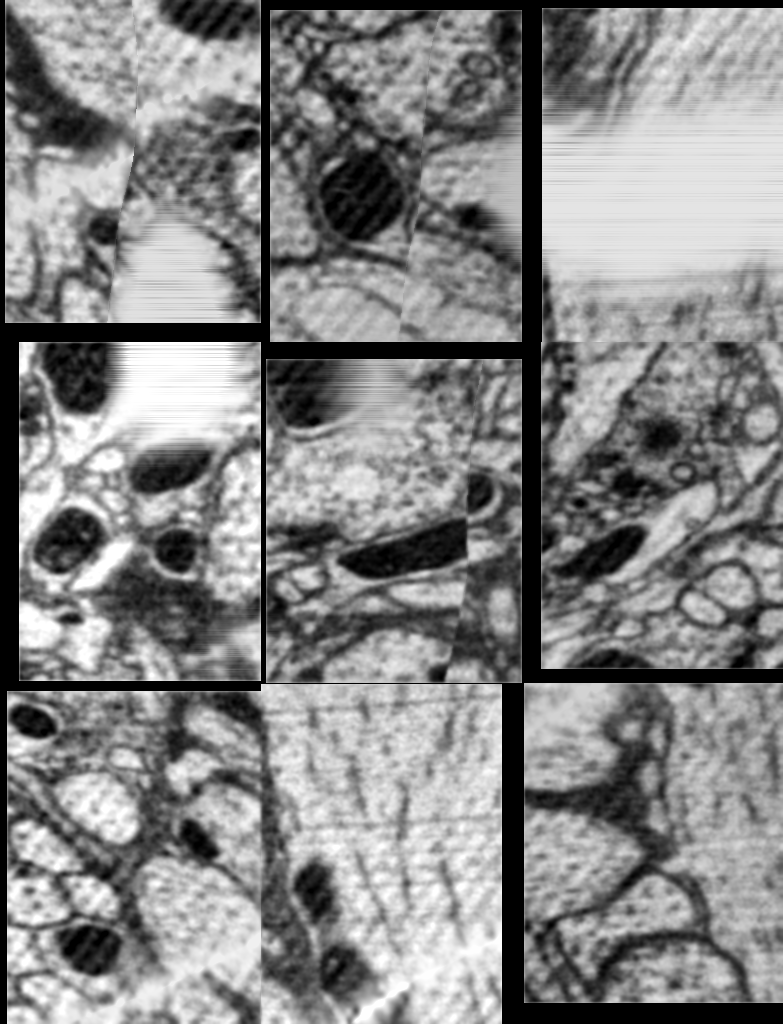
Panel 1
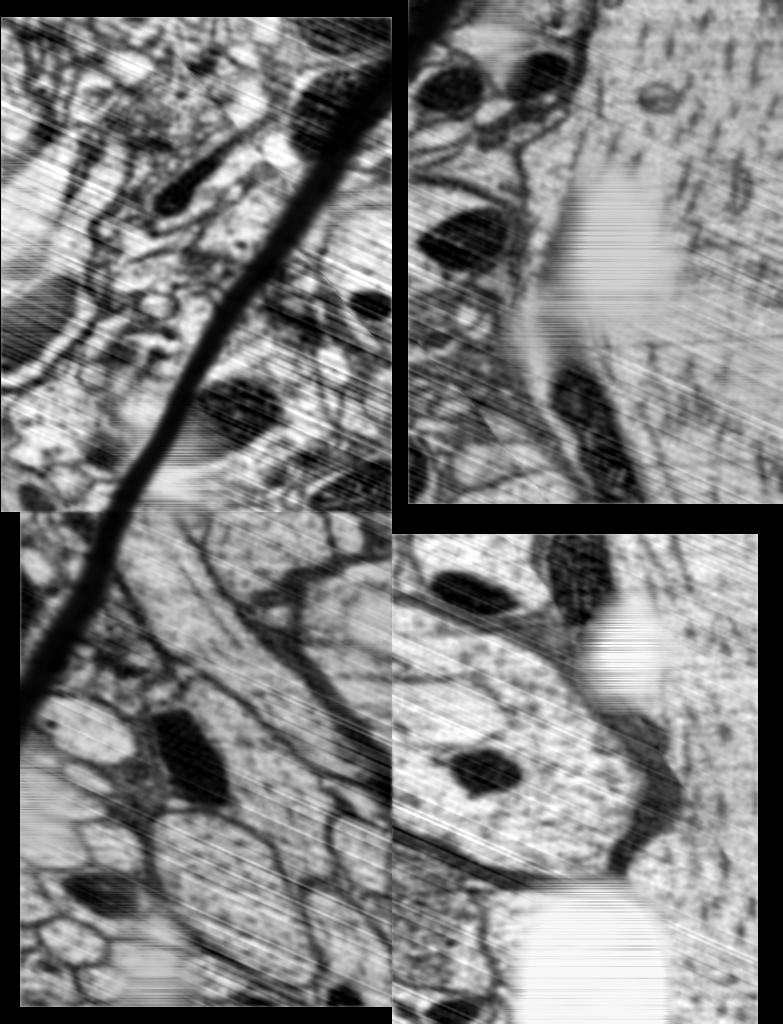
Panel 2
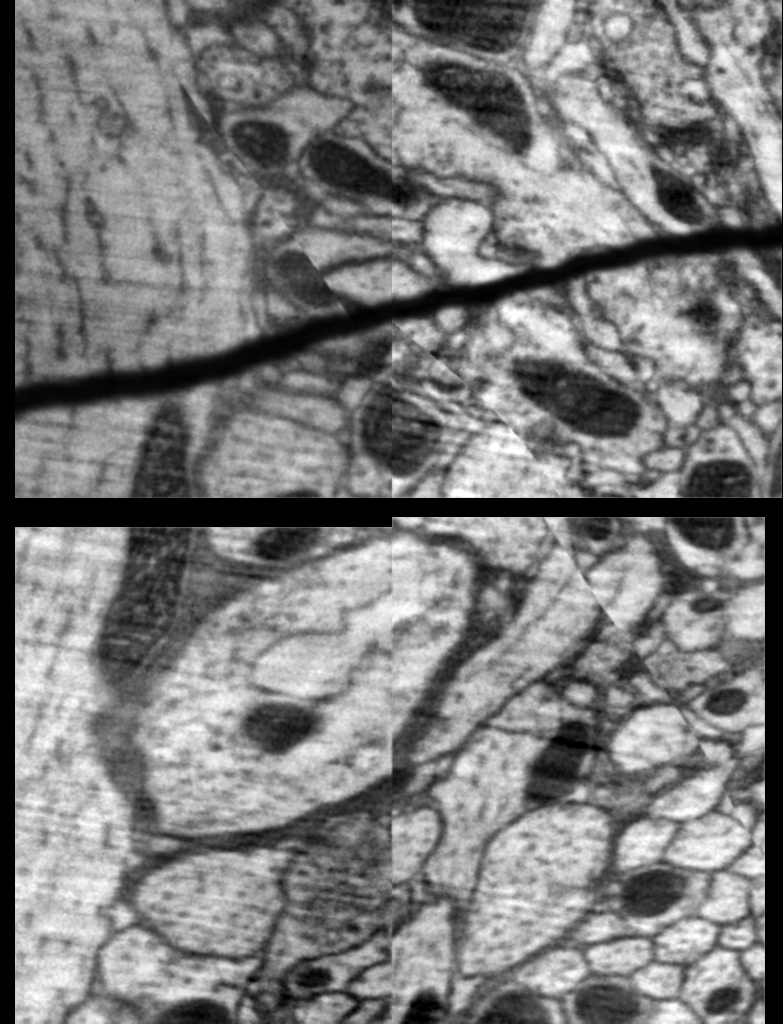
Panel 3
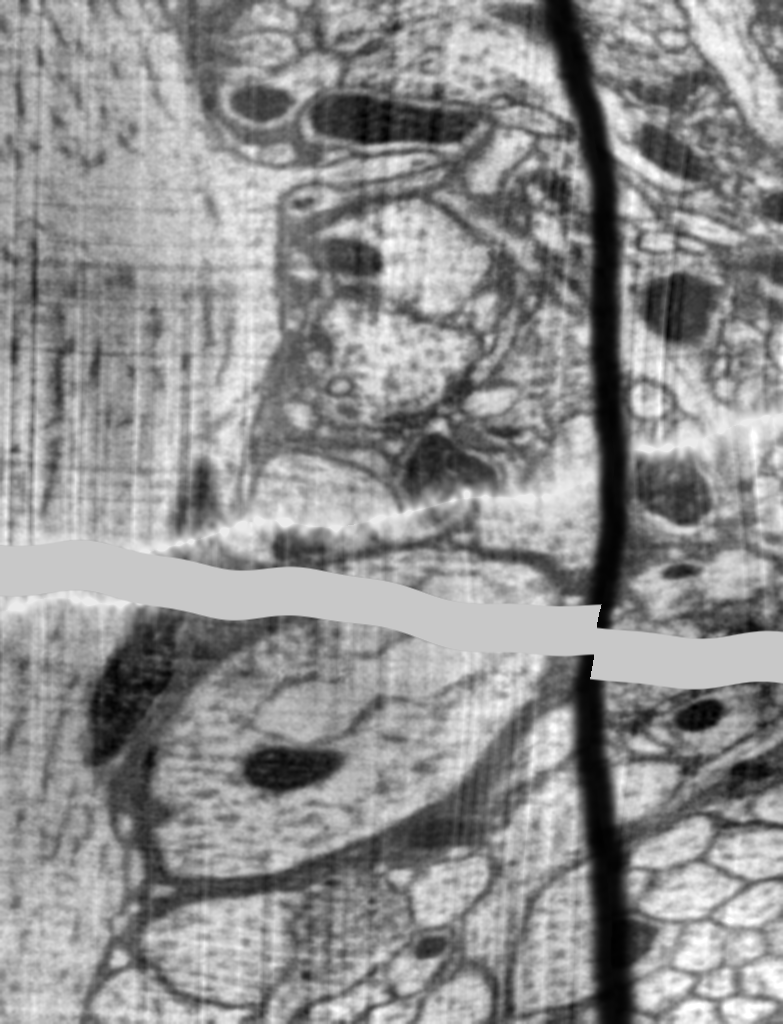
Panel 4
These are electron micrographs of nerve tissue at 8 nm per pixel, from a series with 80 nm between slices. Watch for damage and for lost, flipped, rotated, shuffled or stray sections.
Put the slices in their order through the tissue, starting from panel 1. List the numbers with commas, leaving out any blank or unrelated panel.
1, 4, 3, 2

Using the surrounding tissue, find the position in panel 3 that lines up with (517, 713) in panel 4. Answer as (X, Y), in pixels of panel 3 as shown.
(456, 657)

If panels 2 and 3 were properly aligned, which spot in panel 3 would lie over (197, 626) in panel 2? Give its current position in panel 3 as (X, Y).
(552, 614)

